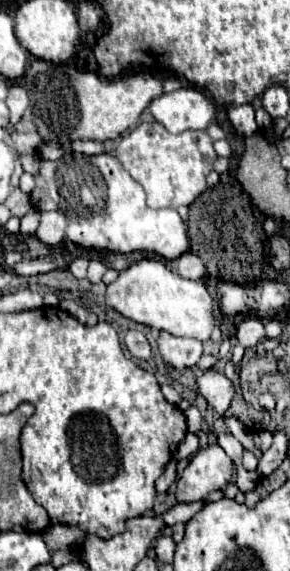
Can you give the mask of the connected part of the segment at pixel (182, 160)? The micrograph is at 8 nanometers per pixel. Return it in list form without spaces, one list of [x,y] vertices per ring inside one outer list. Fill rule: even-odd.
[[[143,122],[133,128],[115,148],[115,156],[123,168],[137,180],[151,208],[179,208],[189,206],[205,188],[205,176],[213,170],[217,158],[213,140],[203,130],[185,130],[181,134],[169,134],[159,122]]]

